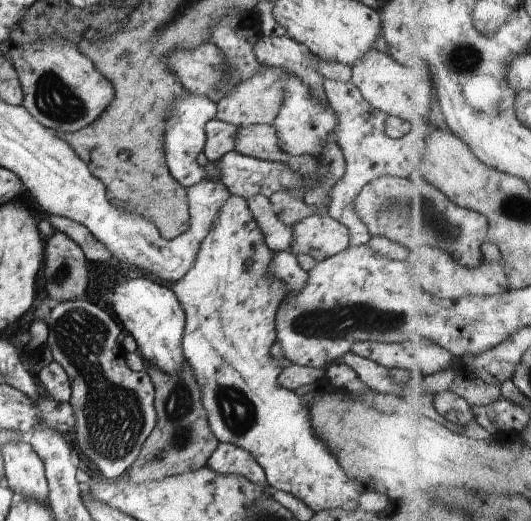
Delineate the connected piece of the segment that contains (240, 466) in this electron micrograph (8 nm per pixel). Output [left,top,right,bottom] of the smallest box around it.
[208,442,267,486]

